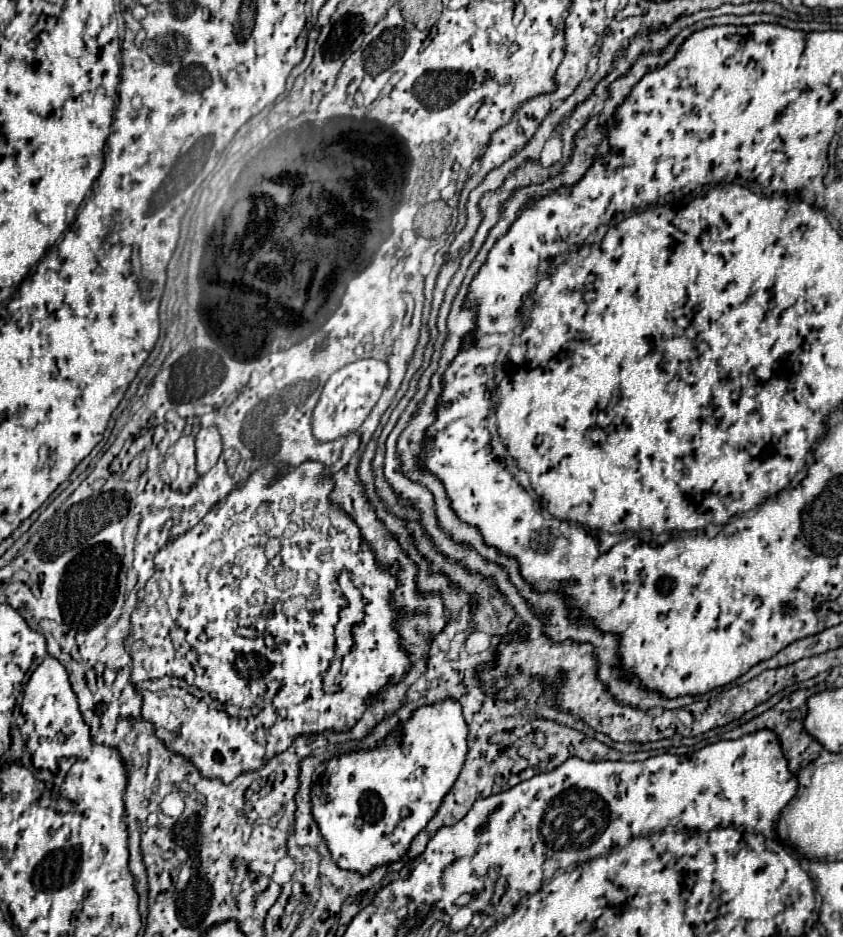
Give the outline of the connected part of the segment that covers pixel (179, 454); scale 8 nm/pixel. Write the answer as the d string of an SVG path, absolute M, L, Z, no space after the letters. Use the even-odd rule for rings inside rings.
M191 435L181 437L175 445L167 449L163 465L173 467L169 475L169 485L171 489L179 493L189 493L191 487L197 481L197 471L195 471L195 441Z

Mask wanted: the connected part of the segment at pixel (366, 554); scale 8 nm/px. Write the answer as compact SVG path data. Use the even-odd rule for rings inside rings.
M305 461L305 463L301 463L301 465L299 465L299 467L297 467L297 469L295 469L295 471L289 471L289 473L287 473L287 475L283 475L283 477L279 477L279 471L281 471L281 467L279 467L279 465L277 465L277 463L269 463L269 465L263 465L263 467L259 467L259 469L257 469L257 471L253 471L253 473L251 473L251 475L249 475L249 479L247 479L247 481L245 481L245 483L241 483L241 485L237 485L237 487L235 487L235 489L233 489L233 491L231 491L231 493L229 493L229 495L227 495L227 497L225 497L225 499L223 499L223 501L219 501L219 503L215 503L215 505L213 505L213 507L211 507L211 511L209 511L209 513L207 513L207 515L205 515L205 517L203 517L203 519L201 519L201 521L199 521L199 523L197 523L197 525L195 525L195 527L191 527L191 529L189 529L189 531L187 531L187 533L183 533L183 535L179 535L179 537L175 537L175 539L171 539L171 541L169 541L169 543L167 543L167 545L165 545L165 547L163 547L163 549L161 549L161 551L159 551L159 553L157 553L157 555L155 555L155 575L153 575L153 577L151 577L151 579L149 579L149 581L147 581L147 585L145 585L145 587L143 587L143 589L141 589L141 591L139 591L139 605L137 605L137 609L135 609L135 611L133 611L133 613L131 613L131 633L129 633L129 635L127 635L127 637L125 637L125 641L123 641L123 643L125 643L125 651L129 651L129 655L131 655L131 659L133 659L133 671L131 671L131 683L133 683L133 687L135 687L135 691L137 691L137 693L141 693L141 697L143 697L143 705L141 705L141 717L143 717L143 719L145 719L145 721L149 721L149 723L153 723L153 727L155 727L155 735L157 735L157 739L161 739L161 741L163 741L163 743L165 743L165 747L169 747L169 751L173 751L173 753L177 753L177 755L183 755L183 757L185 757L185 759L189 759L189 763L193 763L193 765L195 765L195 767L197 767L197 769L199 769L199 771L201 771L201 775L203 775L203 777L207 777L207 779L219 779L219 781L223 781L223 783L231 783L231 781L233 781L233 779L235 779L235 777L237 777L237 775L241 775L241 773L249 773L249 771L257 771L257 769L261 769L261 767L263 767L263 765L265 765L265 761L269 761L269 759L271 759L271 757L273 757L273 755L279 755L279 753L281 753L281 751L285 751L285 749L287 749L287 747L289 747L289 743L291 743L291 741L293 741L293 739L295 739L295 737L299 737L299 735L303 735L303 737L305 737L305 739L307 739L307 743L313 743L313 741L315 741L315 737L317 737L317 735L319 735L319 733L325 733L325 731L349 731L349 729L351 729L351 727L355 727L355 723L357 723L357 721L359 721L359 719L361 719L361 715L363 715L363 713L365 713L365 709L367 709L367 707L369 707L369 705L371 705L371 701L373 701L373 699L375 699L375 697L377 697L377 693L381 693L381 691L383 691L383 689L385 689L385 685L387 685L387 683L395 683L395 685L397 685L397 683L401 683L401 681L403 681L403 677L405 677L405 675L407 675L407 671L409 671L409 669L411 669L411 665L413 665L413 663L411 663L411 661L409 661L409 653L407 653L407 649L403 649L403 645L401 645L401 637L399 637L399 633L397 633L397 631L395 631L395 621L397 621L397 613L399 613L399 611L397 611L397 609L395 609L395 607L393 607L393 591L395 591L395 589L397 589L397 585L399 585L399 581L397 581L397 573L399 573L399 569L397 569L397 567L395 567L395 565L391 565L391 567L379 567L379 563L377 563L377 561L375 561L375 553L373 553L373 551L371 551L371 547L369 547L369 543L367 543L367 541L365 541L365 539L361 539L361 531L359 531L359 527L357 527L357 523L355 523L355 521L353 521L353 519L351 519L351 517L349 517L349 515L347 515L347 513L345 513L345 511L343 511L343 509L341 509L341 507L339 507L339 505L335 505L335 503L331 503L331 501L329 501L329 493L331 493L331 491L333 491L333 487L335 487L335 479L333 479L333 477L329 477L329 475L327 475L327 473L325 473L325 467L323 467L323 463L319 463L319 461ZM271 541L279 541L279 551L275 551L275 555L273 555L273 549L271 549ZM351 579L353 579L353 583L355 583L355 585L357 585L357 587L359 587L359 589L361 589L361 593L363 593L363 597L365 597L365 603L367 603L367 605L365 605L365 613L367 613L367 617L365 617L365 625L359 625L359 631L355 631L355 645L353 645L353 641L352 641L352 635L351 635L351 629L352 629L352 626L353 626L353 625L354 625L354 624L355 624L355 623L358 623L358 622L360 622L360 621L362 621L362 619L363 619L363 618L364 618L364 613L363 613L363 612L362 612L362 608L363 608L363 606L364 606L364 603L363 603L363 599L362 599L362 598L361 598L361 594L360 594L360 591L359 591L359 590L358 590L358 589L357 589L357 588L356 588L356 587L354 587L354 585L353 585L353 583L352 583L352 581L351 581ZM175 629L183 629L183 631L185 631L185 639L183 639L183 641L173 641L173 631L175 631ZM267 635L269 635L269 637L273 637L273 641L275 641L275 647L267 647L267 643L265 643L265 637L267 637ZM352 645L353 645L353 655L347 655L347 659L345 659L345 663L343 663L343 665L345 665L345 669L343 669L343 673L341 673L341 675L343 675L343 697L331 697L331 695L333 695L333 693L335 693L335 692L337 692L337 691L339 691L339 686L338 686L338 685L337 685L337 682L336 682L336 680L334 680L334 677L336 677L336 676L338 676L338 675L340 675L340 671L341 671L341 666L342 666L342 661L343 661L343 659L344 659L344 657L345 657L345 655L346 655L346 654L348 654L348 653L349 653L349 651L350 651L350 649L351 649L351 647L352 647ZM269 679L277 679L277 681L281 681L281 683L283 683L283 689L281 689L281 691L279 691L279 693L277 693L277 697L275 697L275 699L273 699L273 703L271 703L271 705L267 705L267 707L263 707L263 711L261 711L261 713L259 713L259 715L257 715L257 717L249 717L249 719L233 719L233 717L229 717L229 711L227 711L227 709L229 709L229 705L239 705L239 707L245 707L245 709L251 709L251 707L255 707L255 703L257 703L257 701L259 701L259 699L261 699L261 697L263 697L263 693L265 693L265 689L267 689L267 683L269 683Z

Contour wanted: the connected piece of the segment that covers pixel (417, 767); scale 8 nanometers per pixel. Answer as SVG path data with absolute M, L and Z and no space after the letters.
M447 699L437 705L427 705L415 711L415 715L403 723L403 737L413 753L403 753L401 743L385 739L383 745L371 751L357 751L351 755L341 755L325 763L323 785L311 793L313 797L313 817L321 829L327 849L337 863L337 867L355 871L359 875L369 875L381 865L389 865L407 855L411 841L439 811L443 797L451 791L457 775L465 763L467 755L467 727L461 715L461 705Z

